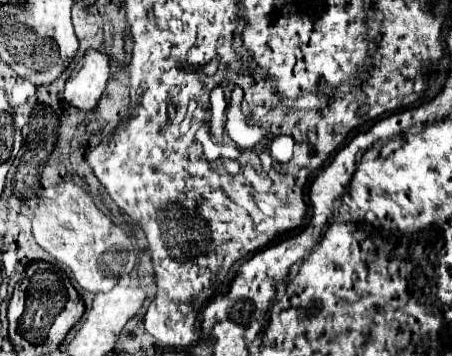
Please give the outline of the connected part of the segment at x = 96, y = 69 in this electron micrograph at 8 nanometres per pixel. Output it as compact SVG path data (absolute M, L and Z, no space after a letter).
M89 48L65 84L65 100L81 110L93 110L109 78L109 56Z

